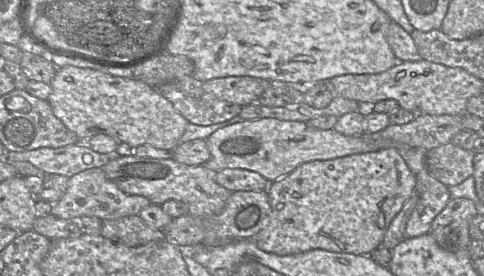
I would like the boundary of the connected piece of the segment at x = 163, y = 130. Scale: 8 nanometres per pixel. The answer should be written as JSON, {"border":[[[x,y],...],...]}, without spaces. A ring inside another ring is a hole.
{"border":[[[67,65],[57,68],[50,86],[52,92],[48,102],[54,115],[78,137],[79,142],[105,134],[131,147],[147,144],[173,151],[181,143],[189,124],[157,88],[135,78],[117,77],[91,68]]]}

